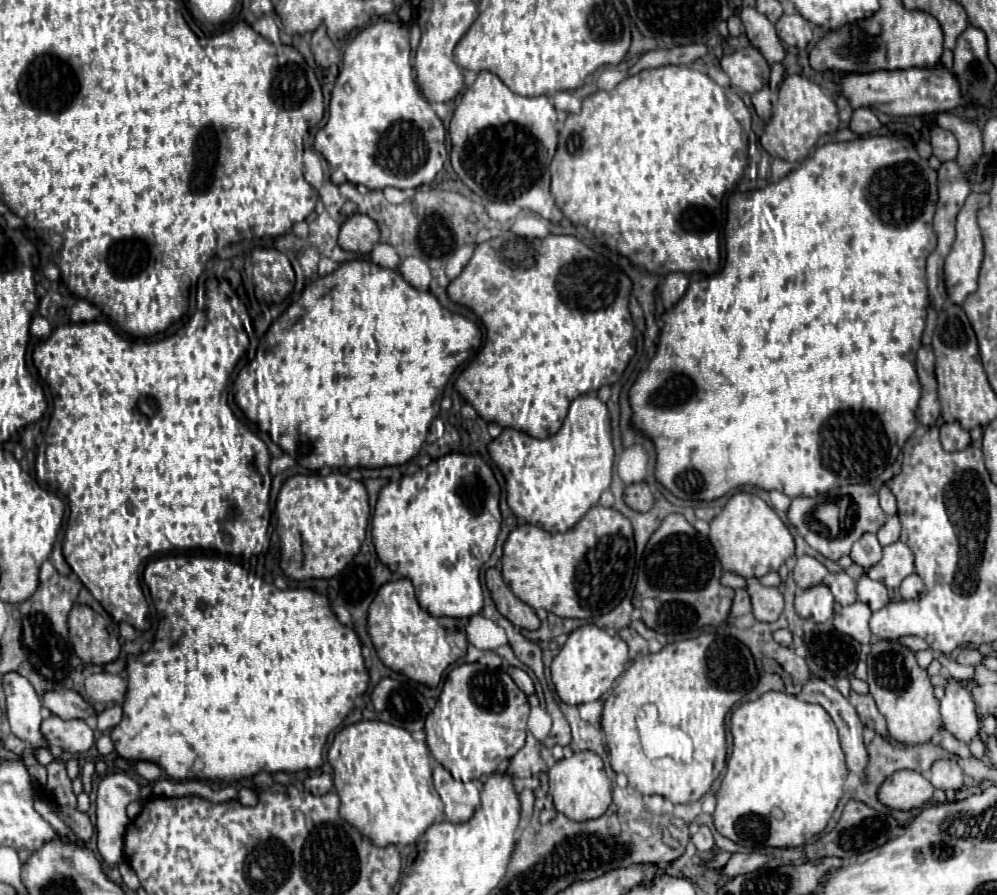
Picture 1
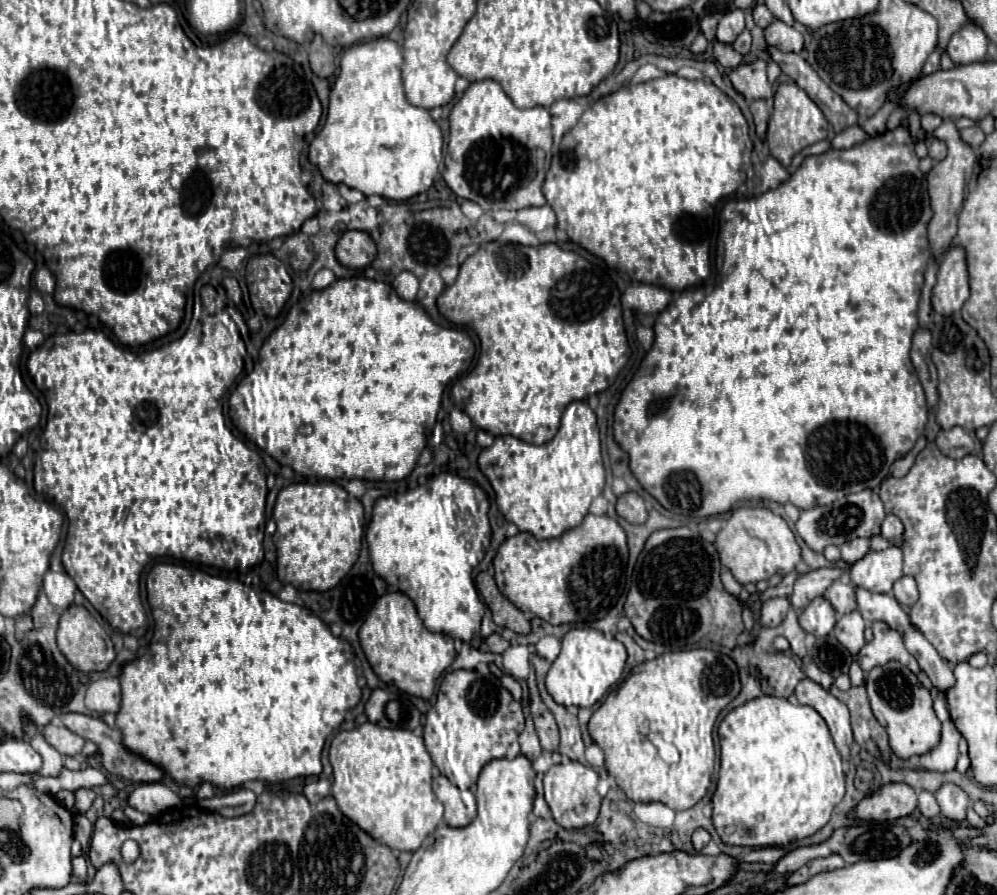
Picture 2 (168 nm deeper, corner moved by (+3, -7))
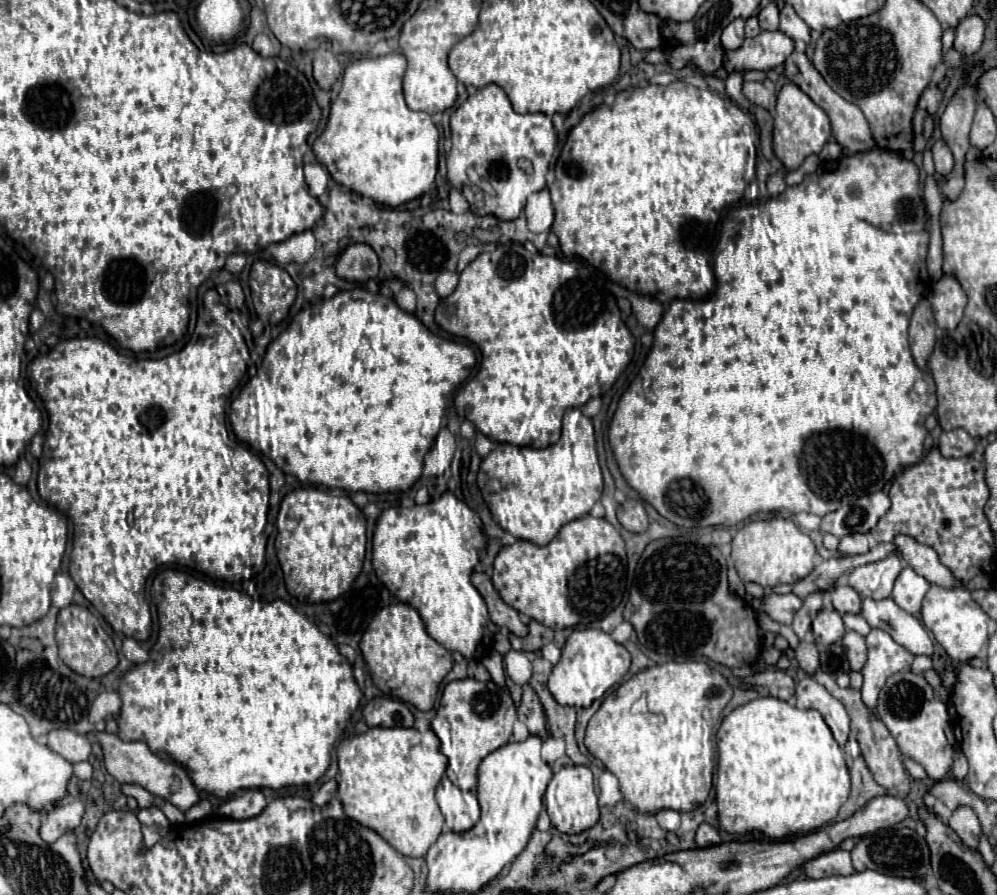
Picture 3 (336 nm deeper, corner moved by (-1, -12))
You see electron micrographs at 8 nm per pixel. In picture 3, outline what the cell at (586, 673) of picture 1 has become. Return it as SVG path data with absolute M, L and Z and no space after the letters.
M575 628L567 637L561 661L553 667L549 675L549 691L561 705L589 707L595 699L603 697L611 687L623 681L625 673L629 671L629 665L629 651L617 641L613 641L609 633L595 628Z

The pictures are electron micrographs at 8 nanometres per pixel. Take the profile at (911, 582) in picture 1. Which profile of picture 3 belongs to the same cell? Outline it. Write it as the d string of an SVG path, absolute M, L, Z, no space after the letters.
M905 567L895 581L891 597L901 609L915 615L921 609L921 599L927 593L927 589L929 589L929 581L917 575L911 567Z

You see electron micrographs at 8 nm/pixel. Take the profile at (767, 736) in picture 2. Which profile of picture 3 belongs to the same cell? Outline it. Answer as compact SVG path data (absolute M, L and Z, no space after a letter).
M759 697L733 709L717 731L717 807L719 825L731 835L759 831L769 839L807 835L837 817L839 807L849 797L849 771L833 733L825 725L821 713L801 711L787 701L775 697Z

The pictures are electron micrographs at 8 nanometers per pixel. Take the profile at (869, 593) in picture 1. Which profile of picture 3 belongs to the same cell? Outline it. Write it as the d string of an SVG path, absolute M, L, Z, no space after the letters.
M871 597L863 599L861 615L871 627L889 633L893 641L903 645L909 653L933 657L933 641L923 623L903 611L891 597L881 601L875 601Z

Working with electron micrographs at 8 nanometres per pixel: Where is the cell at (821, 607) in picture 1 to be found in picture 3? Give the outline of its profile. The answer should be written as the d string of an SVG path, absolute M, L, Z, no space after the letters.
M821 609L813 619L813 635L815 641L821 645L831 645L839 641L843 633L845 633L845 625L835 609Z

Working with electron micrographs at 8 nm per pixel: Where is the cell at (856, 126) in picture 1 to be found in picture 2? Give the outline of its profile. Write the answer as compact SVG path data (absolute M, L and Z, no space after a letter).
M851 126L851 128L845 128L843 132L839 132L833 140L831 140L831 148L851 148L859 142L867 140L867 134L863 132L861 126Z

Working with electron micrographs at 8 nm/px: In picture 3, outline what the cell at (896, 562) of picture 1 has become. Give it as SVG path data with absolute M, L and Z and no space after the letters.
M897 553L893 557L885 557L881 561L857 567L849 577L847 583L861 595L871 599L887 599L891 597L893 583L899 577L903 565Z

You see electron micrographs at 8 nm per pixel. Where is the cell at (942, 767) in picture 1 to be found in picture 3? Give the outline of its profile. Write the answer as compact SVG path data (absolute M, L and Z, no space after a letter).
M959 805L957 809L953 809L947 823L963 839L965 845L969 845L971 849L977 847L977 841L981 835L981 825L979 825L979 819L973 809L969 809L967 805Z

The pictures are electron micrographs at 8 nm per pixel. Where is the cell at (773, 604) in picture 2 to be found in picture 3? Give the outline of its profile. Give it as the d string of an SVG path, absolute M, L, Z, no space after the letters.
M771 593L765 603L763 603L763 611L777 623L783 623L783 625L791 625L793 621L793 615L797 613L797 609L801 607L801 599L793 593L789 595L775 595Z

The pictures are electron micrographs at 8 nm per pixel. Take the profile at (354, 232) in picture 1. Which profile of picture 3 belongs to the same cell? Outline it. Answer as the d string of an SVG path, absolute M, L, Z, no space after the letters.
M353 243L349 245L339 261L337 261L337 275L347 279L347 281L367 281L377 277L379 273L379 259L373 253L373 249L369 249L369 245L365 243Z

